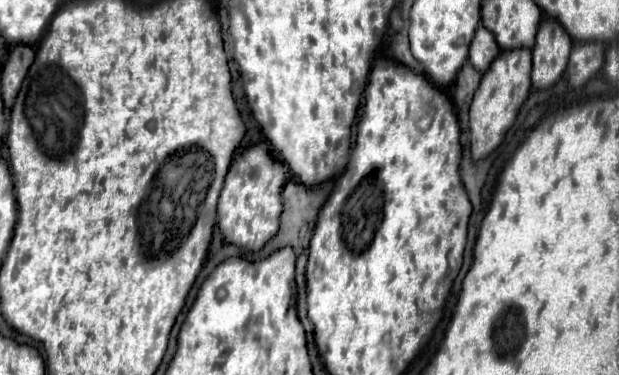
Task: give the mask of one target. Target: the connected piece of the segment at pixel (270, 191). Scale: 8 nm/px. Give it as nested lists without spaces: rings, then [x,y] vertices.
[[[260,142],[244,150],[230,166],[224,190],[218,200],[218,228],[224,242],[238,248],[248,248],[258,252],[280,228],[282,214],[282,188],[288,180],[288,168],[272,158],[270,146]]]

